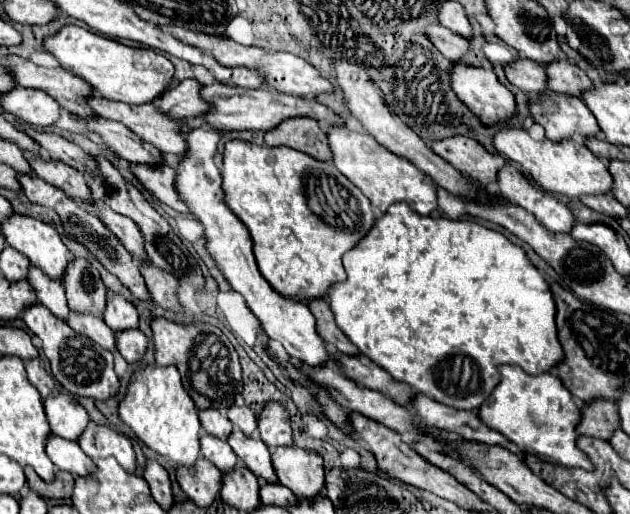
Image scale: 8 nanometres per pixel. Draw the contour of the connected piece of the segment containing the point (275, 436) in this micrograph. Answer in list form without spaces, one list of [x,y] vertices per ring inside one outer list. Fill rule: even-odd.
[[[277,402],[269,404],[267,410],[263,410],[257,416],[259,422],[259,434],[261,440],[269,448],[277,446],[293,446],[293,436],[291,436],[291,426],[289,426],[289,414],[283,406]]]

